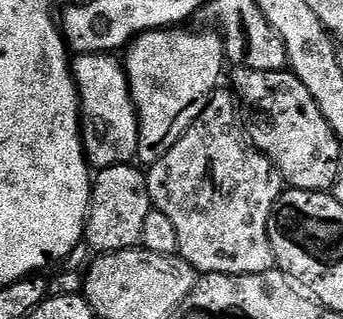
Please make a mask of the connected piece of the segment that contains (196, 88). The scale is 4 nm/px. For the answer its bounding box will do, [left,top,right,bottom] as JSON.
[122,29,226,165]

